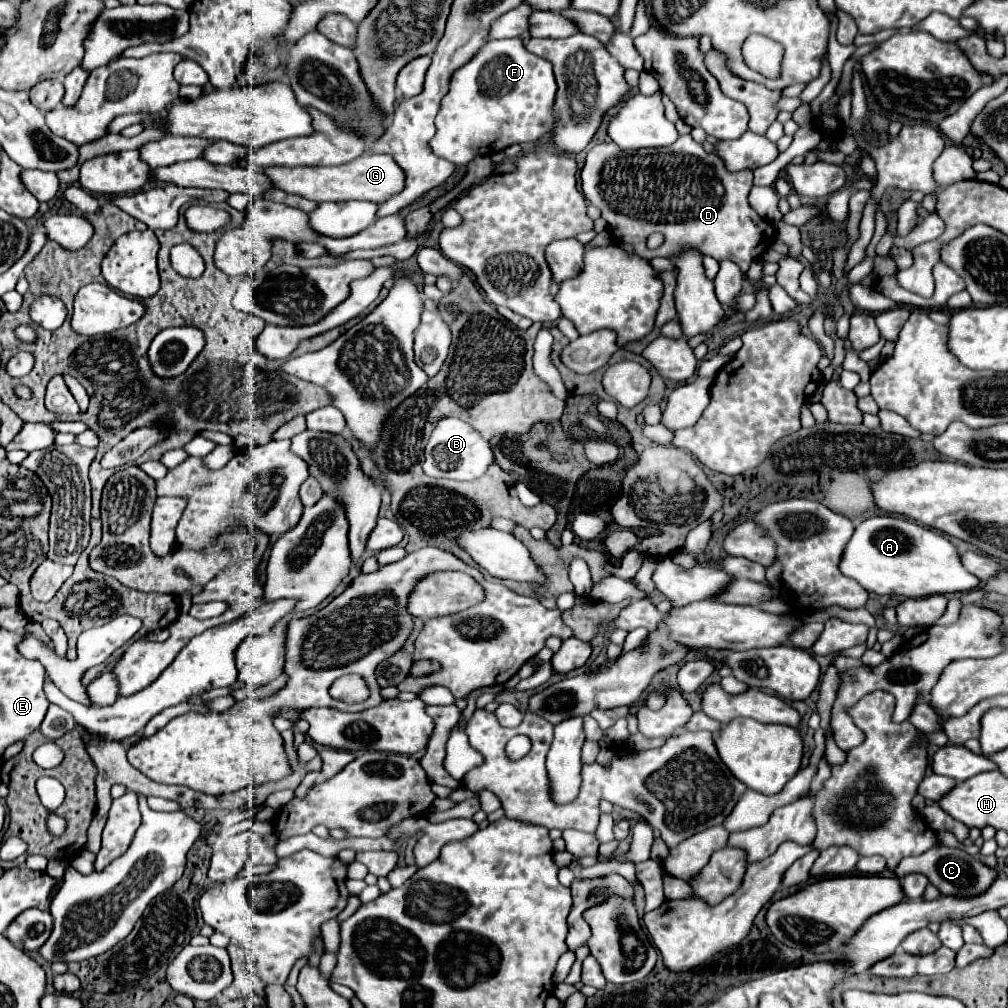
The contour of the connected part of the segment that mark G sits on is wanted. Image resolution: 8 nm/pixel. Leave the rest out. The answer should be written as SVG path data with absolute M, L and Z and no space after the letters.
M362 154L342 166L300 166L300 168L266 168L268 178L276 188L304 196L316 202L344 202L344 200L370 200L382 204L384 200L404 190L404 170L386 154Z

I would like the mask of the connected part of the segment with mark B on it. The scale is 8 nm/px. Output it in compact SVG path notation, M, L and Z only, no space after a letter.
M442 418L436 422L432 436L424 450L424 472L434 478L452 478L452 480L476 480L488 466L494 464L490 442L484 440L474 428L458 418Z

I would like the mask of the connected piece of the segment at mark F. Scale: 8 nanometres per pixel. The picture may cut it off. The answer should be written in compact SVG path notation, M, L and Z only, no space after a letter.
M520 38L490 40L470 64L464 64L450 82L450 92L444 96L440 112L436 116L436 136L430 140L430 148L436 156L450 160L456 166L466 166L476 156L490 156L512 144L536 142L544 134L554 130L556 118L552 114L552 104L556 98L556 80L552 74L552 64L544 58L528 52Z

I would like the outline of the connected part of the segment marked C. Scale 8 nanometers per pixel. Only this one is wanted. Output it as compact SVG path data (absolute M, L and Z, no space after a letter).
M940 844L932 846L928 852L920 854L920 856L904 858L896 866L896 870L894 870L894 874L898 878L902 878L904 874L910 874L910 872L924 874L930 880L930 884L934 884L946 896L962 896L962 898L982 894L992 884L992 880L998 874L996 868L984 866L980 860L976 860L974 856L970 856L968 852L964 852L962 848L948 848L948 846L940 846Z

